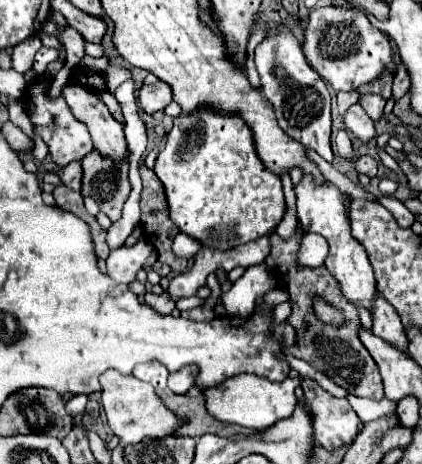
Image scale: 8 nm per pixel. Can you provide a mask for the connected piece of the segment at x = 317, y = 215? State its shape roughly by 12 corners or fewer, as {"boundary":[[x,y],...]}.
{"boundary":[[295,188],[297,218],[325,236],[325,268],[355,308],[371,312],[377,282],[351,236],[341,190]]}

